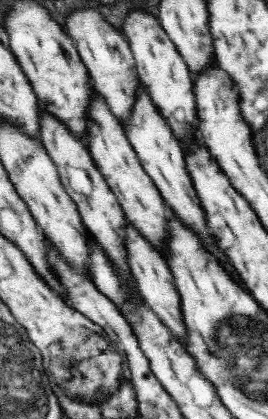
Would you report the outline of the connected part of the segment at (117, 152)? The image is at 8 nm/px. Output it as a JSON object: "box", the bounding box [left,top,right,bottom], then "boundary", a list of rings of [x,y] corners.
{"box":[86,88,168,256],"boundary":[[[90,88],[90,102],[86,111],[86,147],[97,171],[116,197],[117,203],[128,223],[147,239],[162,256],[166,252],[166,227],[168,227],[168,209],[158,189],[151,183],[143,171],[136,153],[126,138],[124,129],[117,117],[113,117],[104,99]]]}

